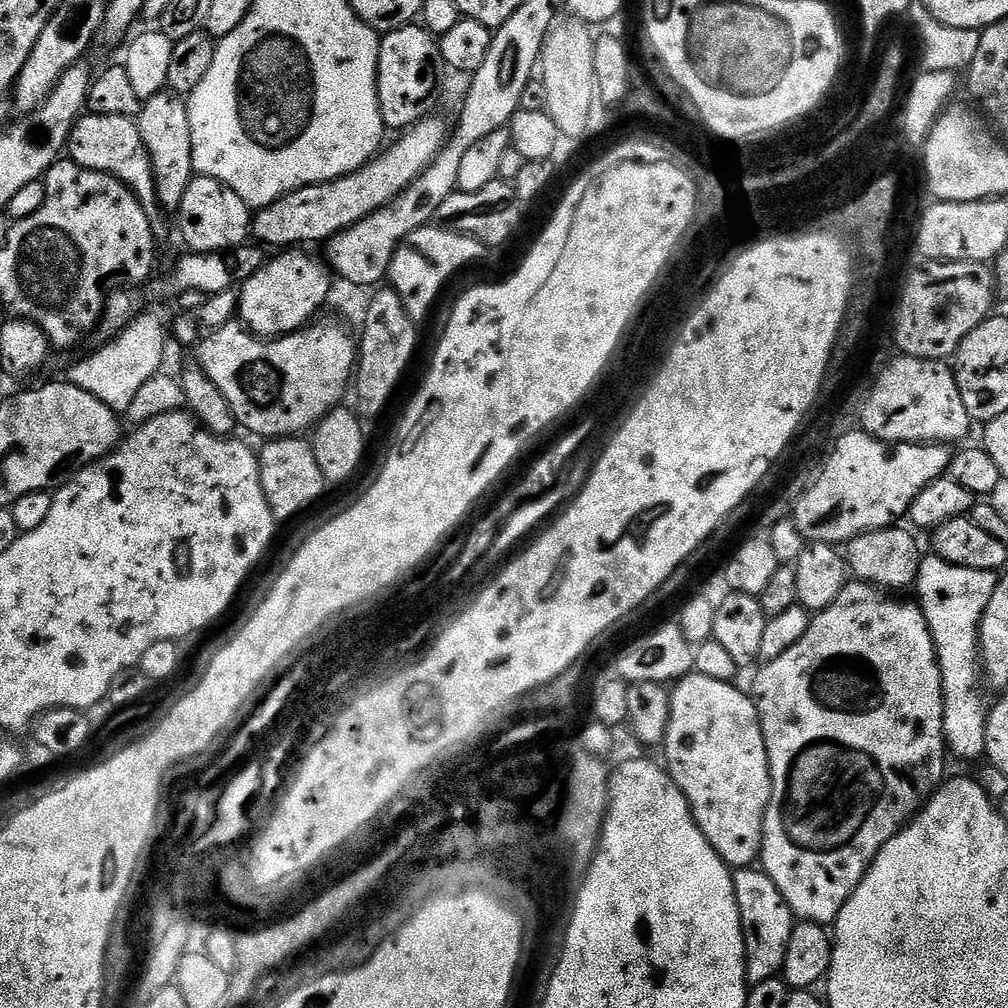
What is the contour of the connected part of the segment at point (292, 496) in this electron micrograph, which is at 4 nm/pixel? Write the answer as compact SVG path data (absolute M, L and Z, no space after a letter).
M281 436L267 441L264 449L259 449L260 477L262 490L266 494L266 502L270 502L270 510L278 522L292 520L299 512L304 512L326 489L326 481L322 470L318 470L318 458L314 458L314 450L307 439L300 436Z

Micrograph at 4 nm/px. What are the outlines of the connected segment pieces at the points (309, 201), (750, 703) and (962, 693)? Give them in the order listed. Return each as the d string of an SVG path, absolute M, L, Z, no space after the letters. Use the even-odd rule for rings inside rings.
M436 119L419 120L413 128L407 129L401 135L404 136L401 140L394 141L392 145L389 143L379 155L362 165L357 172L352 172L349 176L343 176L337 180L327 180L321 184L311 184L305 188L299 188L286 194L278 202L259 209L252 217L251 235L255 239L257 236L261 240L257 241L269 249L272 247L276 248L272 250L292 250L297 246L312 246L308 244L321 243L320 245L323 245L342 230L362 222L362 218L374 214L379 208L384 208L391 200L401 196L436 161L436 157L450 139L449 126L447 127L442 121Z
M689 674L679 681L670 692L672 709L662 750L668 759L667 771L687 798L692 817L704 831L704 837L729 869L739 870L753 867L760 859L760 846L764 842L764 815L772 797L772 775L768 769L764 731L755 699L745 689L744 693L735 686L735 683L716 681L699 674Z
M928 554L920 561L920 569L916 574L914 592L917 592L920 609L924 612L926 622L930 626L930 634L934 638L936 657L940 663L942 674L942 690L944 691L944 739L949 753L952 752L960 760L976 760L986 753L986 722L988 712L980 705L980 688L982 689L982 669L980 667L980 619L982 610L986 610L986 602L990 602L990 591L982 590L976 584L964 584L965 569L956 564L946 562L940 556Z

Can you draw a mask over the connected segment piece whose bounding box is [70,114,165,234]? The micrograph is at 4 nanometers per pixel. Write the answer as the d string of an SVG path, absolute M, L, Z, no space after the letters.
M81 115L72 127L70 156L84 168L105 172L121 180L140 199L140 205L152 220L153 232L163 233L165 213L160 207L160 198L156 194L156 179L150 154L142 140L140 125L135 119L127 116Z

